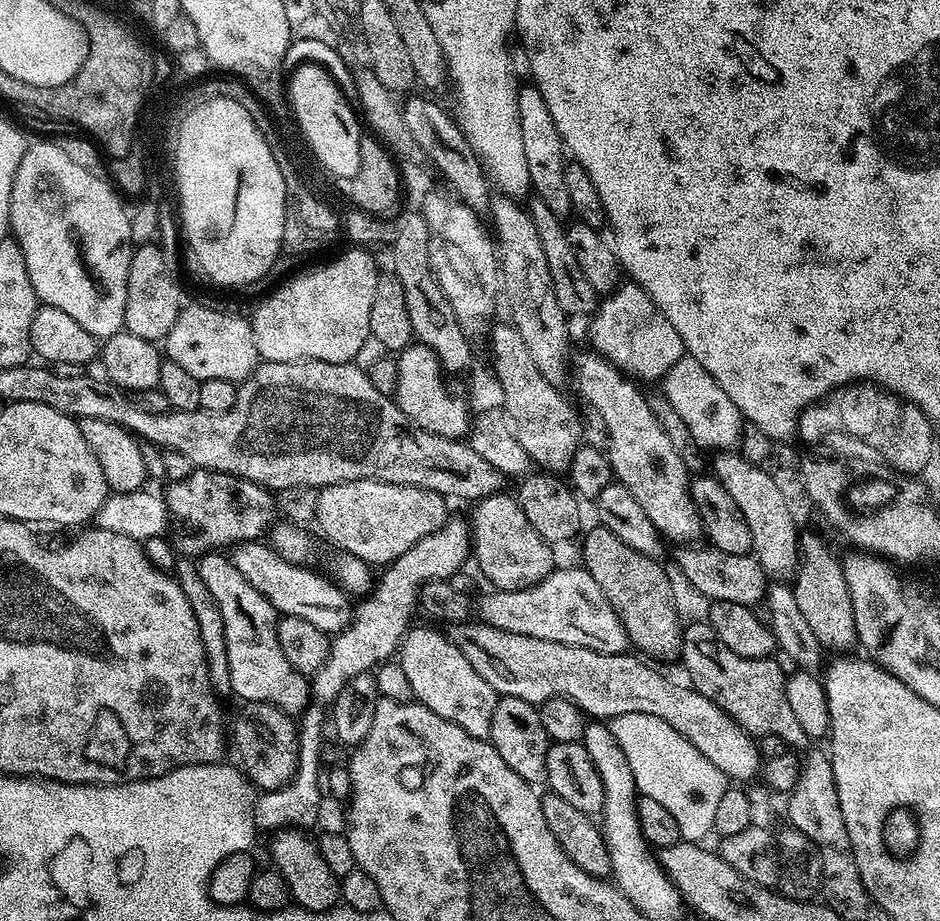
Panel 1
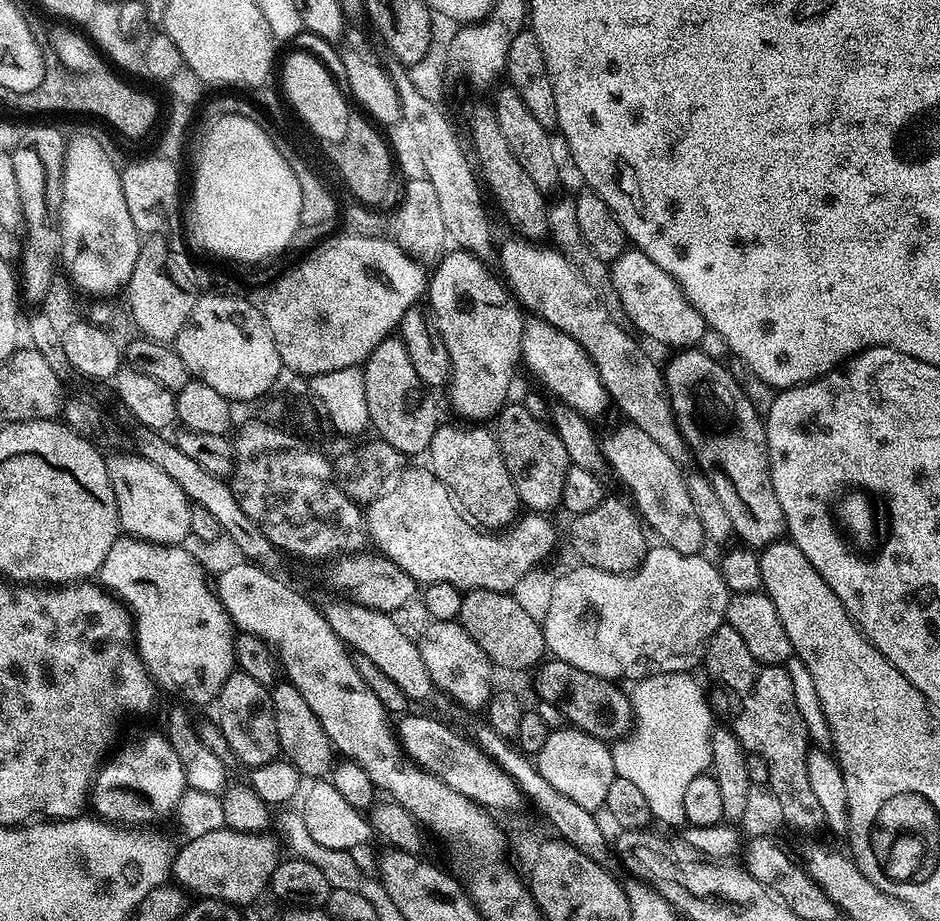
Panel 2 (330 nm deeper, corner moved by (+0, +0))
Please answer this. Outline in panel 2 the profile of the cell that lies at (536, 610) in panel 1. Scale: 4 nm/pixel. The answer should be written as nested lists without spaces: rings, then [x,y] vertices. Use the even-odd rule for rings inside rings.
[[[652,546],[649,547],[648,553],[644,555],[644,561],[641,562],[635,572],[614,574],[613,572],[603,572],[597,568],[589,568],[587,566],[575,567],[570,569],[565,576],[558,577],[556,585],[550,588],[552,601],[550,610],[548,610],[542,621],[542,627],[544,629],[545,649],[555,659],[562,662],[570,662],[570,666],[578,666],[578,670],[586,670],[586,674],[594,674],[598,678],[606,678],[613,682],[625,682],[624,680],[635,682],[644,680],[648,676],[656,676],[659,672],[692,672],[695,669],[695,664],[699,665],[703,661],[704,647],[707,646],[708,640],[714,634],[714,630],[718,630],[718,626],[725,623],[724,615],[728,609],[730,593],[726,582],[720,576],[719,567],[713,561],[711,564],[704,557],[704,554],[687,556],[686,554],[678,554],[678,550],[673,548]]]

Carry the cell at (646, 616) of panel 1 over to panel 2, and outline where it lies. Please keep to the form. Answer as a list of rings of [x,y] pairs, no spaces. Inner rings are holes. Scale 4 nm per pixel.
[[[612,494],[605,495],[604,501],[586,514],[571,517],[572,548],[581,565],[597,568],[603,572],[622,574],[635,572],[650,547],[650,536],[636,509],[627,499],[619,500]]]

